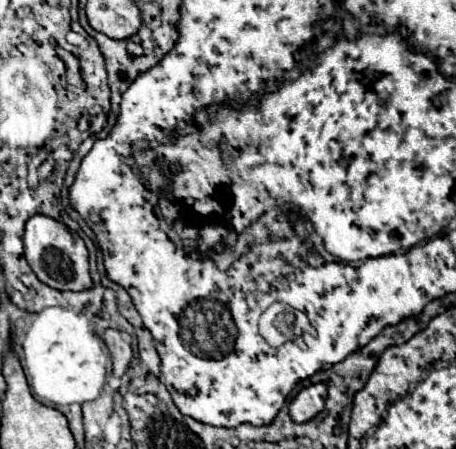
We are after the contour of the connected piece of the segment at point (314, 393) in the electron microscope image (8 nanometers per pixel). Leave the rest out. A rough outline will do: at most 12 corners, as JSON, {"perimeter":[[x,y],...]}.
{"perimeter":[[327,386],[303,388],[289,404],[293,422],[307,422],[323,410]]}

